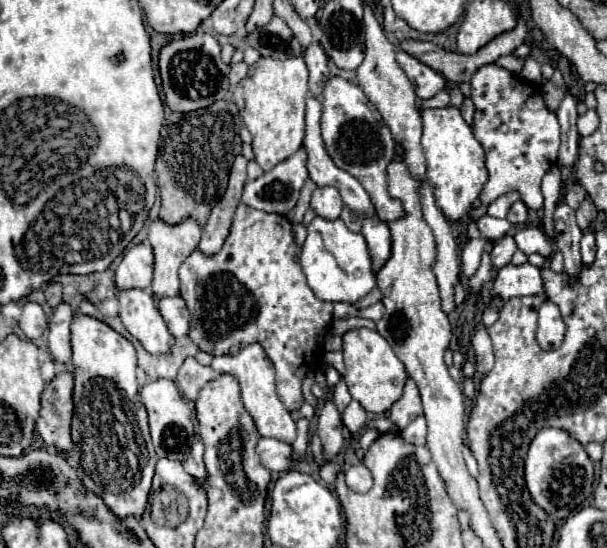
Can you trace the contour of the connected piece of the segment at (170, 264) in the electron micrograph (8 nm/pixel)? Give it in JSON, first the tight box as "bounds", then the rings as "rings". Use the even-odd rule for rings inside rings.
{"bounds":[147,218,201,298],"rings":[[[157,218],[149,224],[149,236],[147,238],[149,238],[153,252],[155,252],[155,272],[153,272],[153,284],[151,284],[153,294],[157,298],[179,294],[177,270],[185,262],[185,258],[197,248],[197,244],[201,240],[199,222],[195,218],[185,218],[185,222],[179,222],[177,226],[169,226],[167,222],[161,222],[161,218]]]}

